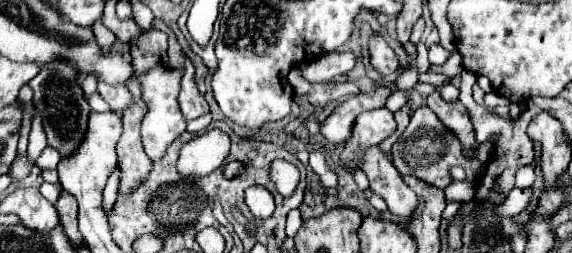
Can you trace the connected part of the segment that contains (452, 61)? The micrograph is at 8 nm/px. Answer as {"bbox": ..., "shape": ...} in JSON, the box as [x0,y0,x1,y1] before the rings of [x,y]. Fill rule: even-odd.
{"bbox":[429,50,463,77],"shape":[[[455,50],[451,52],[451,57],[442,66],[431,66],[429,71],[434,73],[441,73],[449,77],[459,75],[463,70],[462,56]]]}

